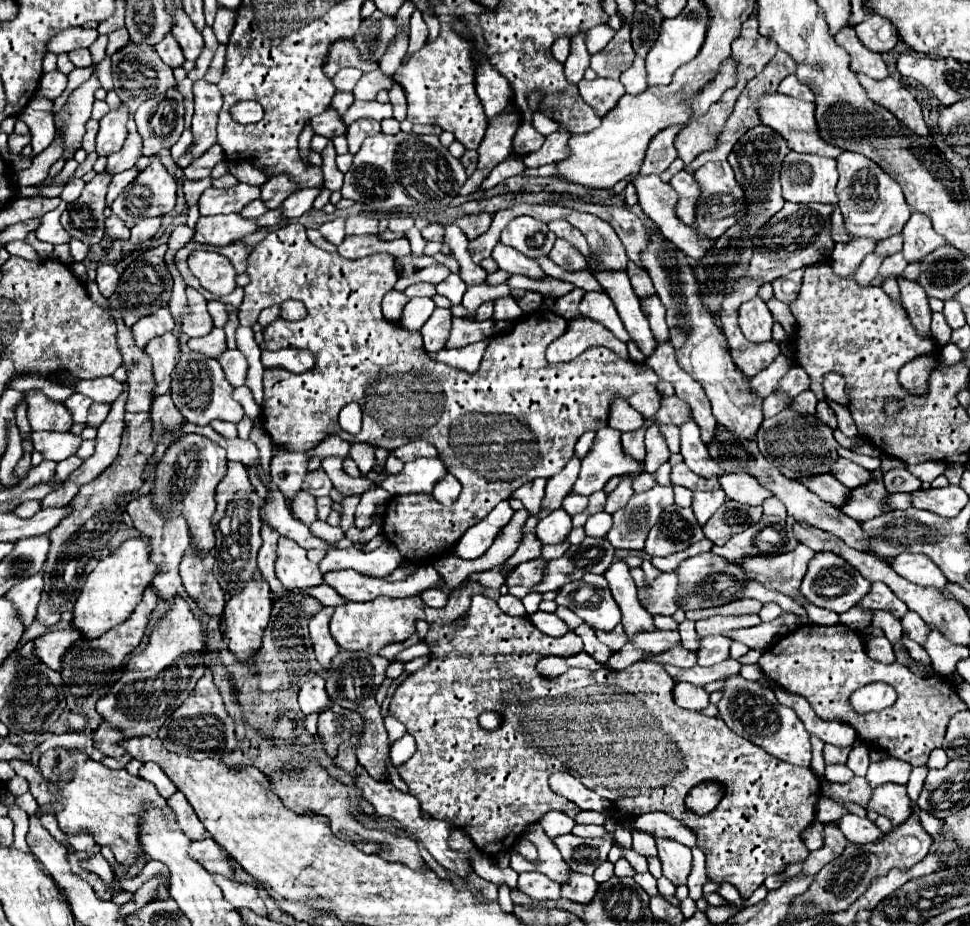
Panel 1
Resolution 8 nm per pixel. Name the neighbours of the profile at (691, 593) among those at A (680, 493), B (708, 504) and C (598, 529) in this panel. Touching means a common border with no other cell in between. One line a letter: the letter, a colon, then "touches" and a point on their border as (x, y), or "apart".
A: apart
B: apart
C: apart

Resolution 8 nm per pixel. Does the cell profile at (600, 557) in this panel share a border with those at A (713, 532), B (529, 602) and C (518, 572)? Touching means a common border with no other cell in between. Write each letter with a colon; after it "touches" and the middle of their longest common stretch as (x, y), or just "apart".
A: apart
B: touches (535, 591)
C: touches (541, 577)

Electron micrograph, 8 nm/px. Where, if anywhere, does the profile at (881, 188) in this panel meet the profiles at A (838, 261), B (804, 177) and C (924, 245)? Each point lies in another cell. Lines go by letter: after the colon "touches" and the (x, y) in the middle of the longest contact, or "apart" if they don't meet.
A: touches (865, 237)
B: touches (837, 181)
C: touches (906, 222)

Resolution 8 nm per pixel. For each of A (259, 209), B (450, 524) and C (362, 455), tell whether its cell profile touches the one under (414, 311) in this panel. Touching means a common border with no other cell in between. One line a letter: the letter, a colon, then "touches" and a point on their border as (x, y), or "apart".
A: apart
B: touches (407, 329)
C: apart

